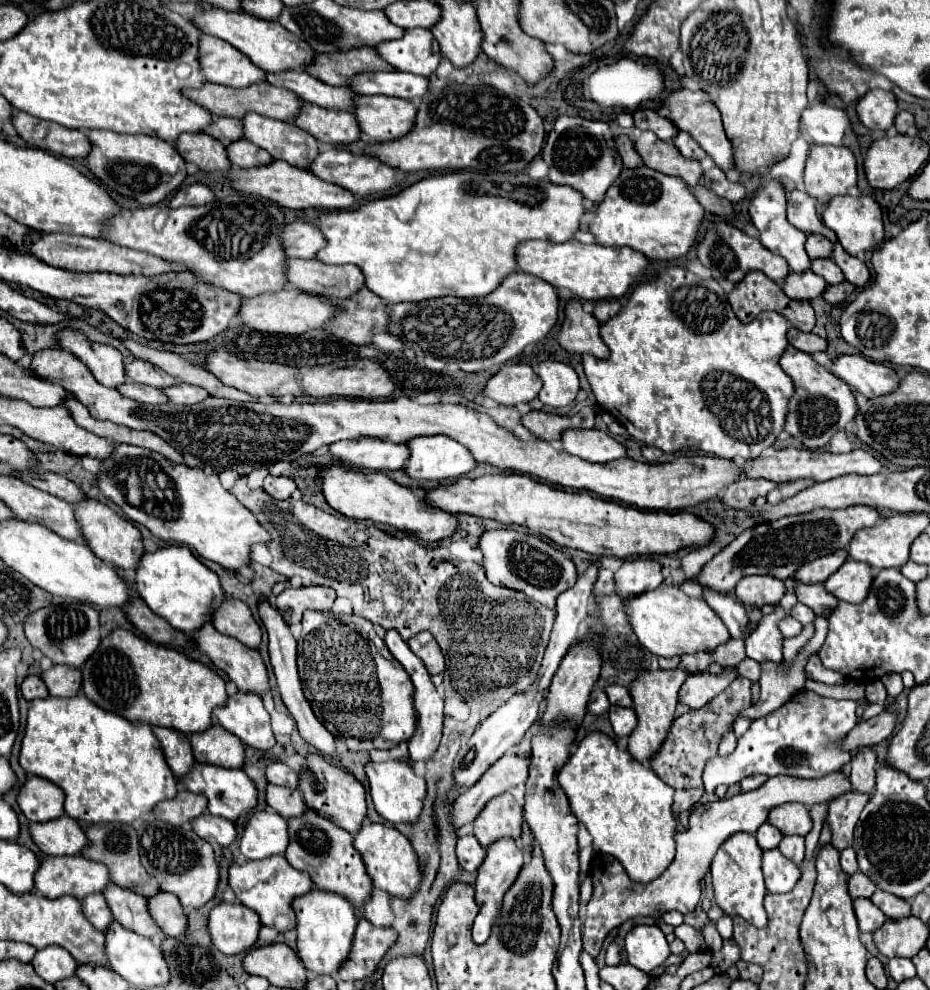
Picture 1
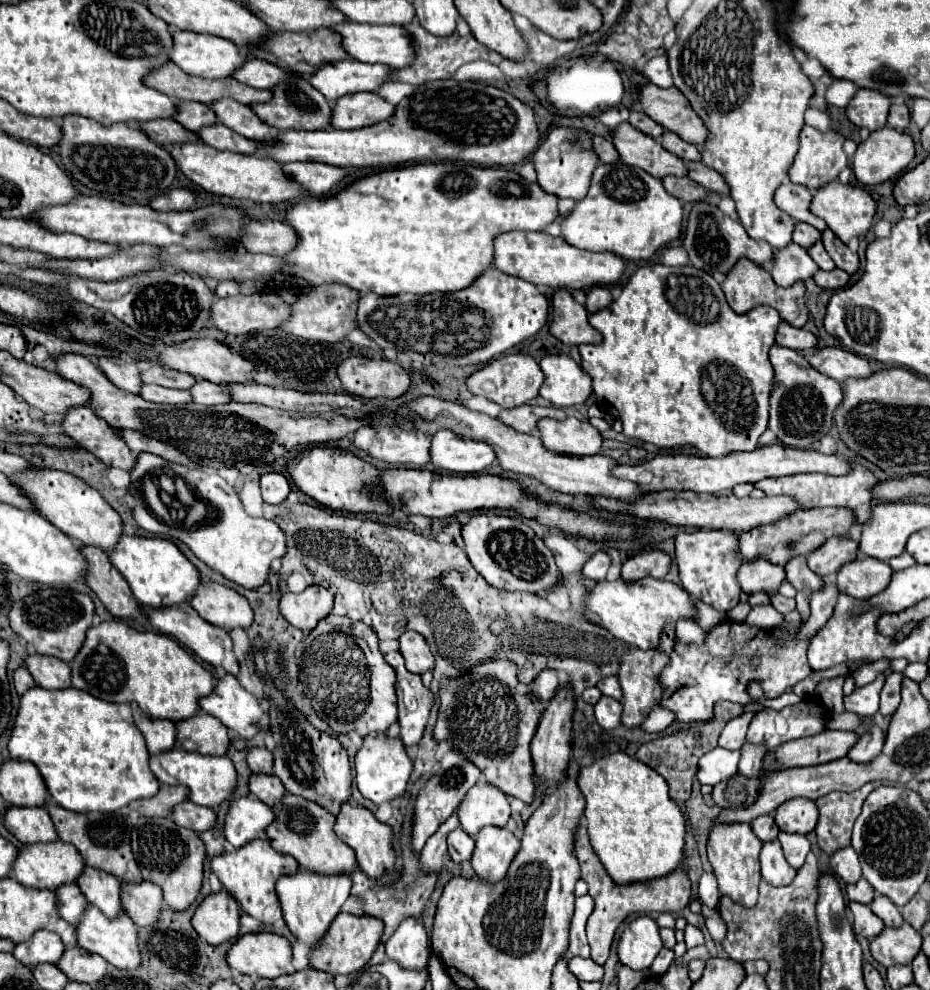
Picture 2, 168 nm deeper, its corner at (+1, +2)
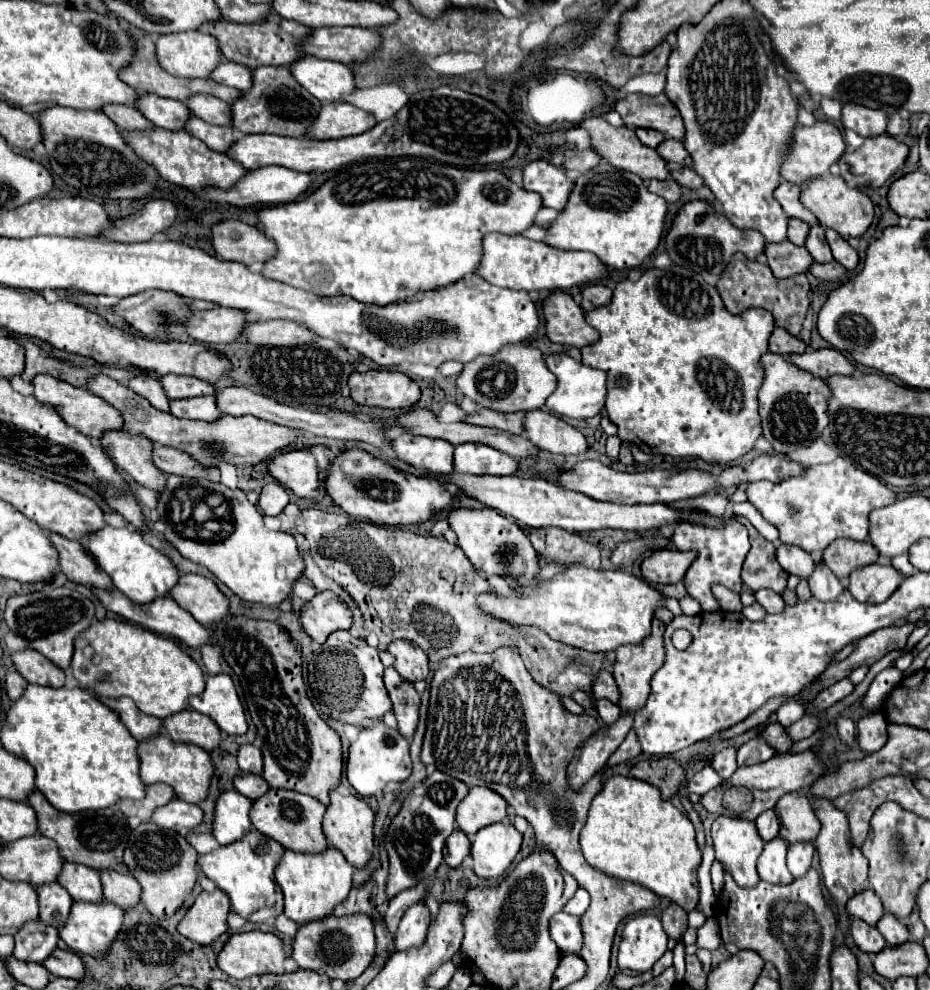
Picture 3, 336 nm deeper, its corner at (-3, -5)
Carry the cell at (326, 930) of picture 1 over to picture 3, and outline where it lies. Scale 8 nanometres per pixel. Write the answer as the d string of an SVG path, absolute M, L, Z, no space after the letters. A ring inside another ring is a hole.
M328 849L320 855L300 855L286 851L276 867L276 881L284 893L284 915L298 925L332 915L334 907L340 905L350 893L352 871L352 865L344 861L344 855L338 849Z

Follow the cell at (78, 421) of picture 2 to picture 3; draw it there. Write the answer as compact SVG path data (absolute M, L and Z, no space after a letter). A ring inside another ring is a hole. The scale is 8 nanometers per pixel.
M106 431L100 437L102 451L126 471L136 483L160 491L164 487L164 473L152 465L152 441L146 437L132 437L122 431Z

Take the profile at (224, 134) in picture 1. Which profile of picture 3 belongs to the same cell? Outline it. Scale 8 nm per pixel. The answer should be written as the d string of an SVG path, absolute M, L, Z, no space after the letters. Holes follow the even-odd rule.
M150 93L140 95L136 109L140 109L142 115L148 117L156 127L170 129L170 131L186 129L186 121L192 117L192 111L182 101L164 99Z

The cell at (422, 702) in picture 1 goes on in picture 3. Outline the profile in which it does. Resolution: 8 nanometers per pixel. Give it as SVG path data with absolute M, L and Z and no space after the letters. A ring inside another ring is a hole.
M388 667L384 671L384 683L394 705L398 731L406 739L412 739L420 721L420 695L414 687L408 685L408 681L400 677L400 673L396 673L394 667Z

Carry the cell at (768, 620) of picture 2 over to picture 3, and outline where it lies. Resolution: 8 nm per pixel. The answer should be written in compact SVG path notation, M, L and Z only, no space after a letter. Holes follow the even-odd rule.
M754 603L754 605L750 605L750 607L744 607L742 615L744 615L746 619L750 619L750 621L762 621L768 613L766 613L766 609L764 609L760 603Z

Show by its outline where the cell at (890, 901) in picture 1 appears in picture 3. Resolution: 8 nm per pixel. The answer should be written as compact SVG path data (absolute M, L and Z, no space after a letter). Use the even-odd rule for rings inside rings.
M884 913L884 917L876 923L878 931L884 935L886 943L888 945L900 945L900 943L906 943L910 941L910 933L908 933L908 927L904 923L900 923L896 917L892 917L892 913Z

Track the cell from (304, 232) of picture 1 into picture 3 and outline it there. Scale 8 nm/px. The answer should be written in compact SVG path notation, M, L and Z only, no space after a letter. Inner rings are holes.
M232 219L214 225L212 243L222 259L244 265L256 261L266 263L276 255L276 243L268 239L258 227Z

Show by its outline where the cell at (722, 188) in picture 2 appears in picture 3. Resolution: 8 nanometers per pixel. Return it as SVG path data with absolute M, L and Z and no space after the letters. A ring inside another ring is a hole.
M678 167L672 171L672 179L678 181L682 187L688 187L688 189L700 189L704 187L704 179L698 177L694 173L694 169L688 169L688 167Z

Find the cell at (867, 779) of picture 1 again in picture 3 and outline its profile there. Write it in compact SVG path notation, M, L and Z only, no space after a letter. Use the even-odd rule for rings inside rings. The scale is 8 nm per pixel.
M870 713L858 721L858 747L862 753L876 753L886 745L886 717L882 713Z

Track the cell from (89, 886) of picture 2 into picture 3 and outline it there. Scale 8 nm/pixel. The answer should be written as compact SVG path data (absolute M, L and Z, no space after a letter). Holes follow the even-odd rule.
M66 863L60 881L62 887L72 895L74 901L88 901L88 903L102 903L102 881L100 881L100 871L88 869L86 865L76 865L76 863Z

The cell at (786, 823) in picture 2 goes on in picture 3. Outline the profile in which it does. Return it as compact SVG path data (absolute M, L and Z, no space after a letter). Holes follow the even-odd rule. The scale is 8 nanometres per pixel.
M786 793L774 807L780 821L780 837L788 843L812 841L820 831L820 821L806 793Z

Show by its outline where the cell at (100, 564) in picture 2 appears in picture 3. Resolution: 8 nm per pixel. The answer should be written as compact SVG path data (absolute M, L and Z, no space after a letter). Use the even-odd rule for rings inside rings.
M50 535L50 539L60 553L62 573L70 581L92 587L92 589L114 591L110 577L96 565L94 557L82 547L82 543L72 541L72 539L64 539L62 535Z

